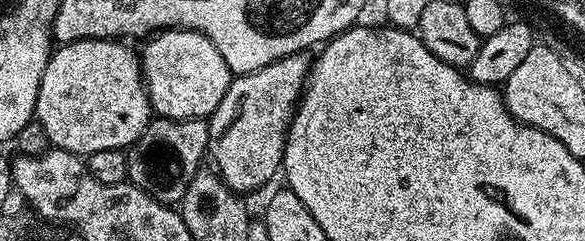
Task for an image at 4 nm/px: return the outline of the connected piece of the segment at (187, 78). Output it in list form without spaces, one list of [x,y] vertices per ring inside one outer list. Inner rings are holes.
[[[164,29],[146,38],[147,46],[141,49],[143,66],[143,84],[147,87],[147,98],[151,100],[151,108],[160,117],[171,121],[194,121],[210,118],[211,112],[221,103],[225,91],[231,86],[233,74],[230,67],[221,59],[221,51],[205,39],[203,33],[192,29]]]

